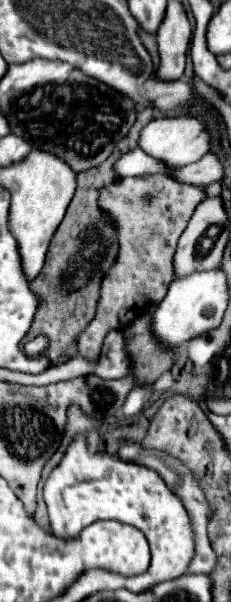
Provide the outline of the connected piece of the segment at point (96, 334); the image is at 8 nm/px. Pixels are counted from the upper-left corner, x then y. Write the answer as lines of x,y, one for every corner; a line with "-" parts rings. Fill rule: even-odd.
168,175
124,177
100,189
100,207
112,215
120,251
118,259
104,275
96,315
78,338
78,353
84,359
96,361
110,331
122,330
122,326
128,328
138,317
138,311
144,311
152,301
164,299
174,275
172,257
176,241
202,199
204,187
184,187

